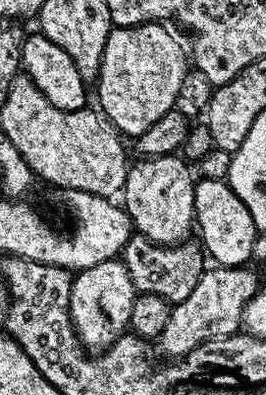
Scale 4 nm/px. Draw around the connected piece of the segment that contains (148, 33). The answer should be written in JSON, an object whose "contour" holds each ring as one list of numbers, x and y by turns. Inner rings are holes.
{"contour":[[143,22,141,26,117,26,110,32,106,40,106,48,102,52,102,68,94,83,94,98,97,98,99,109,105,118,120,131,121,135,139,136,150,128,150,124,162,120,166,112,176,105,176,97,184,86,190,71,190,58,180,47,180,42,167,30,167,25,160,22]]}

